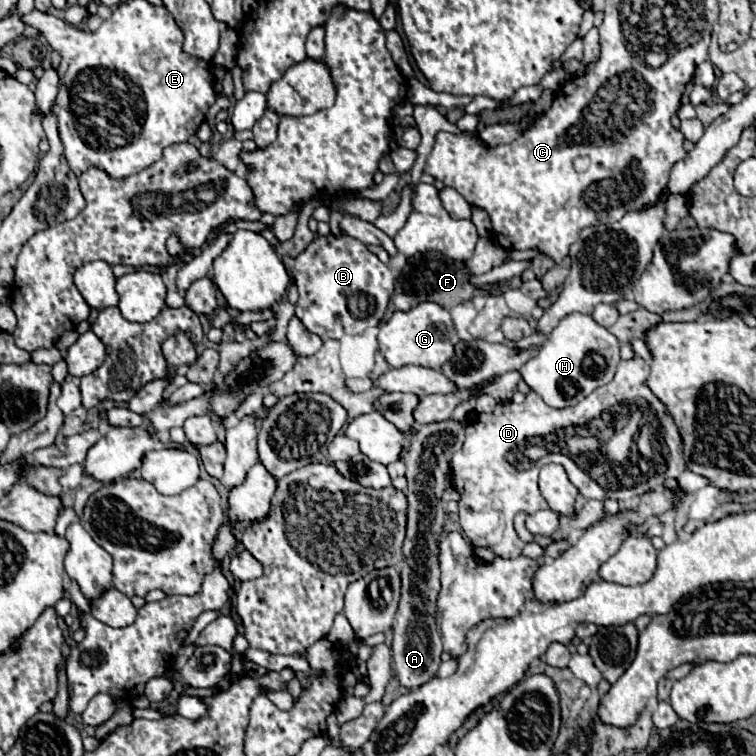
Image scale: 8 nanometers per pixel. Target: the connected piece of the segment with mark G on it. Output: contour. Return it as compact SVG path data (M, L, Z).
M422 302L408 312L394 312L388 322L380 326L378 332L378 346L382 356L392 368L400 368L406 364L426 366L438 370L446 360L452 358L454 346L458 342L456 328L452 324L450 312L434 302Z

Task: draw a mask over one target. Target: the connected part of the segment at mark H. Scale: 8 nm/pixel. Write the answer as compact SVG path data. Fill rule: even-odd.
M568 314L550 332L548 340L542 344L538 354L530 358L520 374L526 384L536 390L542 400L552 408L566 408L578 404L596 388L608 384L614 378L616 366L620 362L620 344L614 334L604 326L594 322L588 314Z

